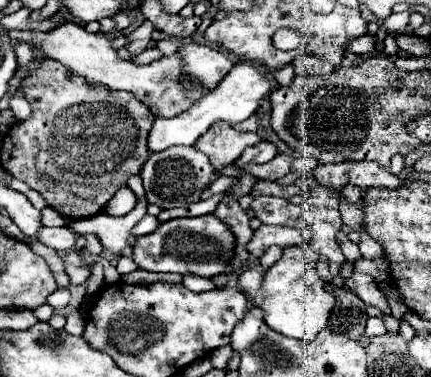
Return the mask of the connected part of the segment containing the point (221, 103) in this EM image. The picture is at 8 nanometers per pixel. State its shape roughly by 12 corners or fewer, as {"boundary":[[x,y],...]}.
{"boundary":[[238,62],[200,102],[156,118],[148,150],[194,142],[214,122],[242,122],[272,90],[260,64]]}

